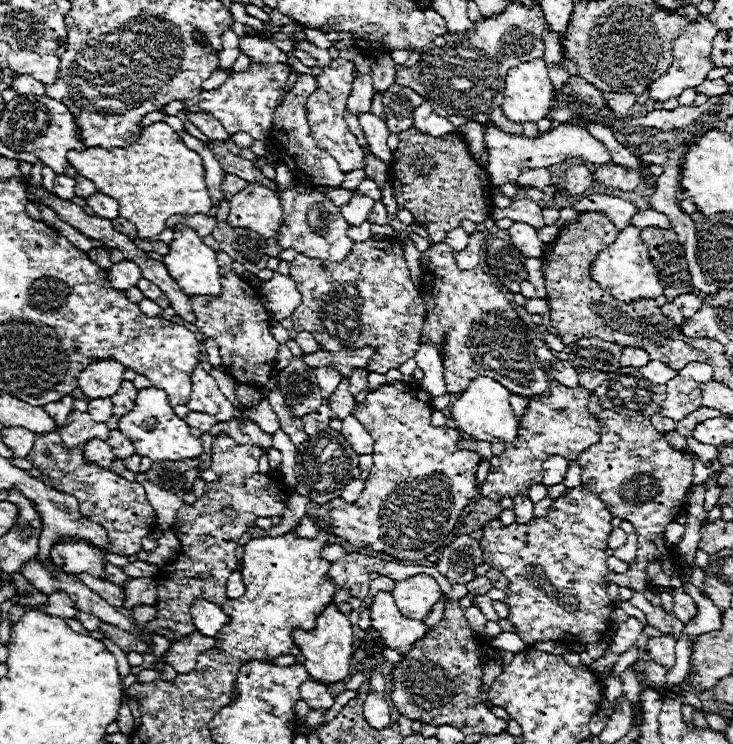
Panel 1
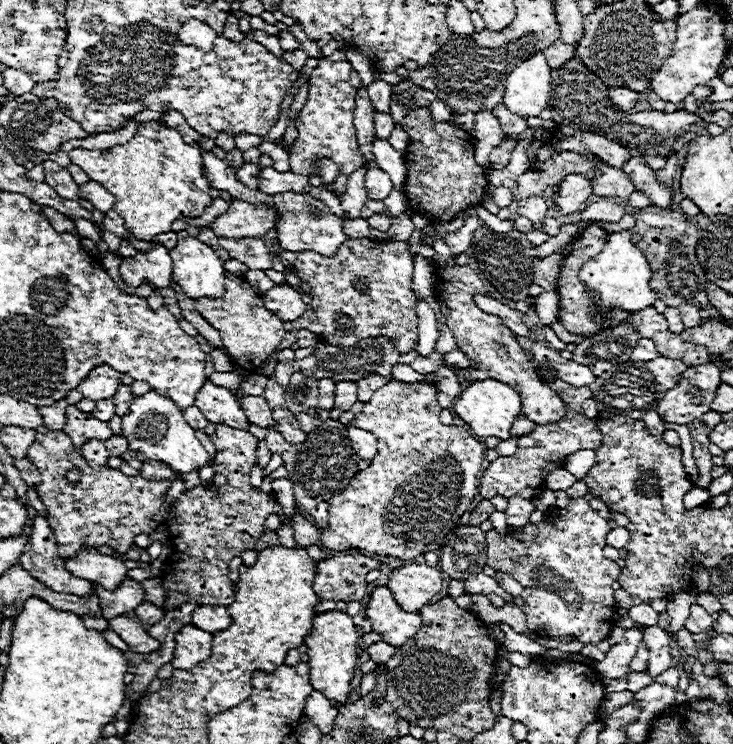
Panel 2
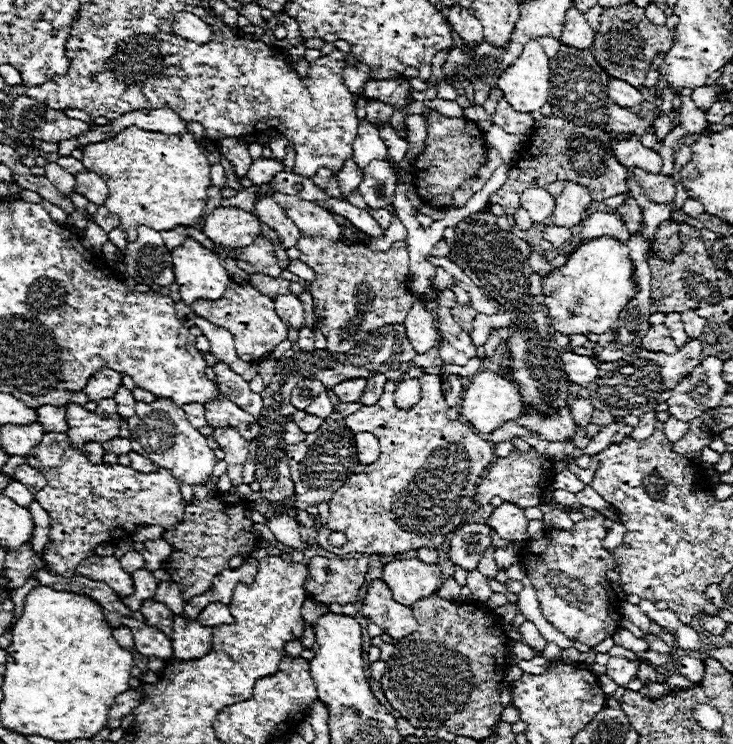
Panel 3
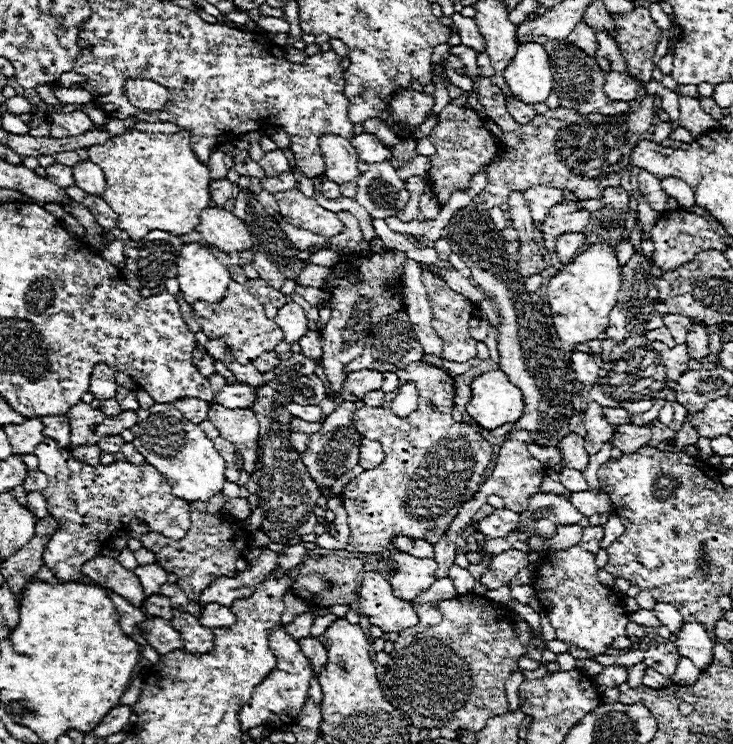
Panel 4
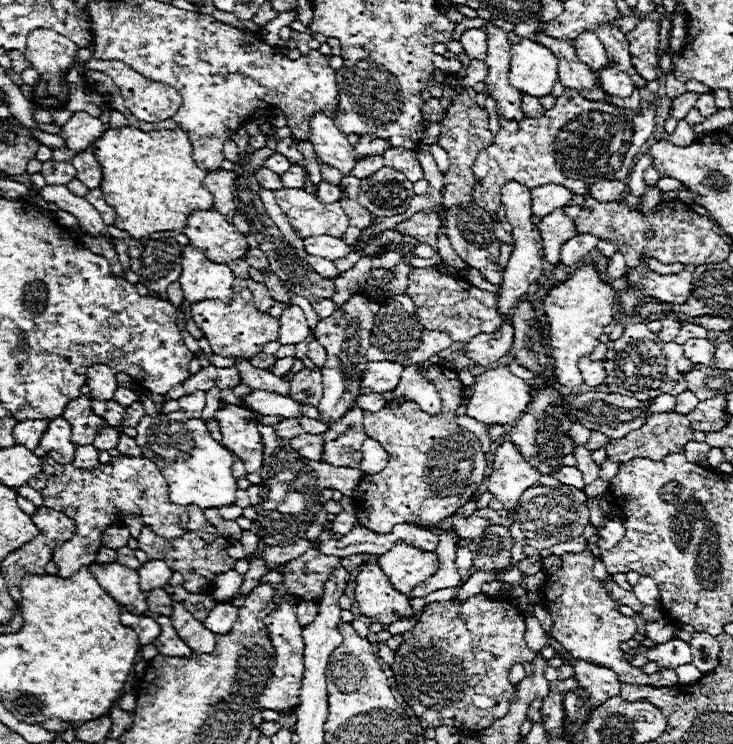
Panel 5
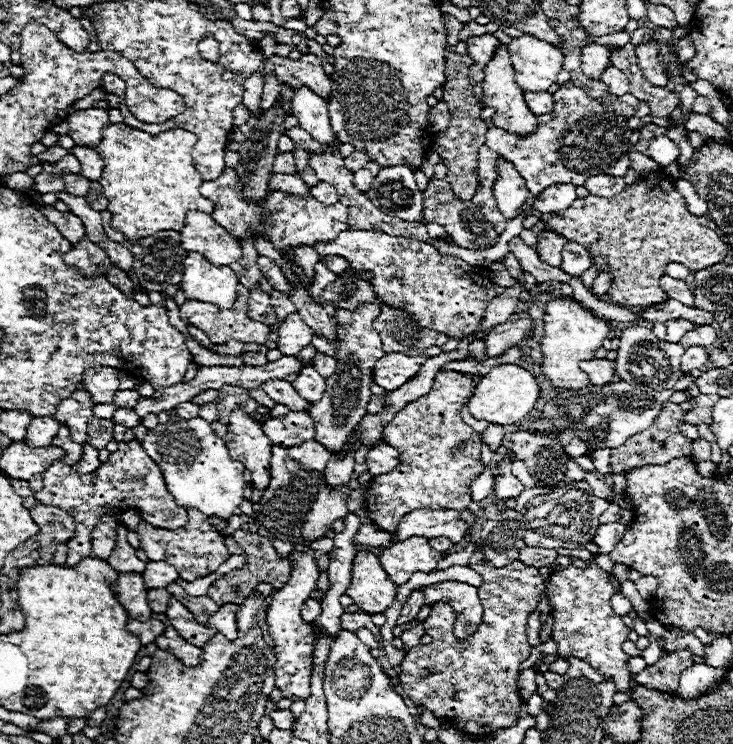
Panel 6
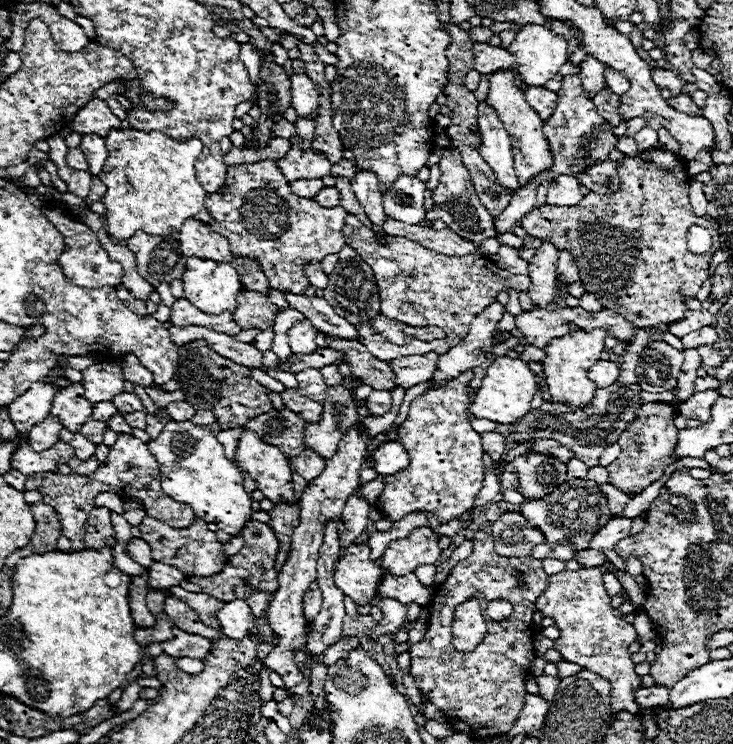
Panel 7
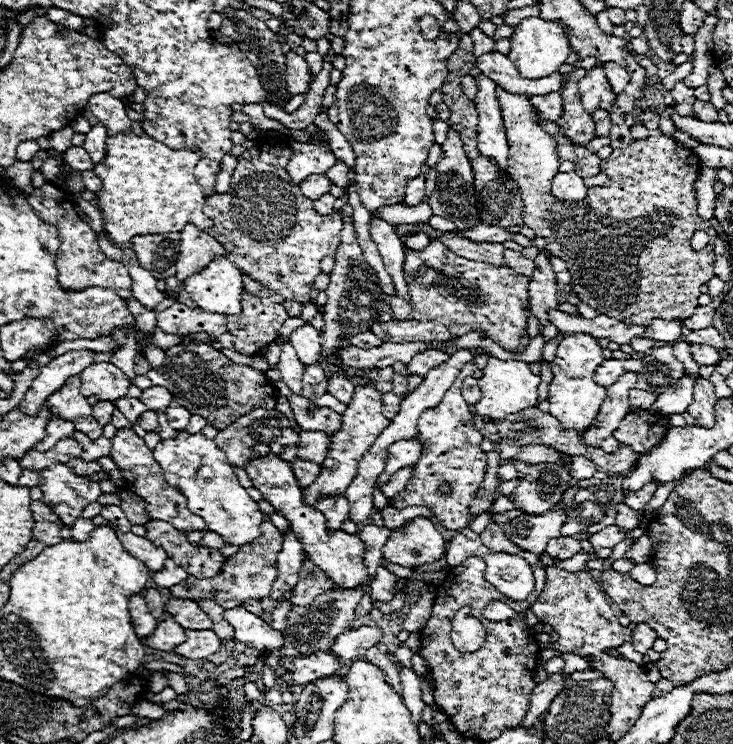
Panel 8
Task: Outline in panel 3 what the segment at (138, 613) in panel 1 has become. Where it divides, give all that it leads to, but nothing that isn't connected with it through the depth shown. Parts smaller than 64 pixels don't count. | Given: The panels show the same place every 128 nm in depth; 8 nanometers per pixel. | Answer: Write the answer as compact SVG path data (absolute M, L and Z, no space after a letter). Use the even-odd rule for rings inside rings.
M148 598L148 600L142 604L140 612L144 614L146 622L154 622L154 626L162 626L162 630L166 630L166 634L172 632L172 616L174 616L174 614L172 614L172 610L170 610L166 604Z

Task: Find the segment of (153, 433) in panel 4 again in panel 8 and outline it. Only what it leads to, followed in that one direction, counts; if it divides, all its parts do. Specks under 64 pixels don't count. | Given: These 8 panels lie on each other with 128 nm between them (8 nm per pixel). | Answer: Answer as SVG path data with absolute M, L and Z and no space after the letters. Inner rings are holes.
M182 430L178 438L162 440L152 454L162 466L166 480L172 486L178 486L182 494L186 494L190 510L196 516L202 516L208 528L220 534L226 544L242 546L262 534L260 524L264 522L264 514L248 496L246 488L240 486L232 466L226 460L224 450L220 450L214 440L208 440L202 434L186 434Z

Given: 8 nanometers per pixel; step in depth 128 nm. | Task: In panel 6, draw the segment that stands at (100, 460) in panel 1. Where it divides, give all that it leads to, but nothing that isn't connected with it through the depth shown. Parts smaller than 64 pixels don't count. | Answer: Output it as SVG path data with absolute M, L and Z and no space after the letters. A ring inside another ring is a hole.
M86 444L86 446L84 446L84 456L82 456L82 460L80 460L78 464L74 464L72 468L84 474L84 472L94 470L96 466L100 466L100 460L98 460L98 450L96 450L96 448L92 448L90 444Z

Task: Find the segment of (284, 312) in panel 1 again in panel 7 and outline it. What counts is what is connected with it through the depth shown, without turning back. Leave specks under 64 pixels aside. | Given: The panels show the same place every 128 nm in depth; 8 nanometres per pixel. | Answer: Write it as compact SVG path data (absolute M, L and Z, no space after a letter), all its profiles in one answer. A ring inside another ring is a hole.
M308 320L296 322L288 330L288 342L290 342L292 354L312 354L314 350L318 350L316 334L318 334L318 330Z

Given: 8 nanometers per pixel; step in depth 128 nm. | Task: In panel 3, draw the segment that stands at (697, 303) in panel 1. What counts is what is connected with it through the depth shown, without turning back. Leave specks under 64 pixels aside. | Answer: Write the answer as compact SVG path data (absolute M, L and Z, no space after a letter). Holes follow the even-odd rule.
M694 310L682 312L682 320L684 320L684 330L686 330L686 334L688 334L690 340L696 340L696 338L700 338L704 334L706 320L700 318L700 316L696 316Z

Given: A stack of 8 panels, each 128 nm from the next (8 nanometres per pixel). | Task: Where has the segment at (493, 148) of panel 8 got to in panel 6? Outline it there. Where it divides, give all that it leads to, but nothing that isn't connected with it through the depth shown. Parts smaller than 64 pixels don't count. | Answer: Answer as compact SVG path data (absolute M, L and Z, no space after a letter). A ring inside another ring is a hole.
M498 158L496 172L498 172L498 182L494 184L494 198L504 218L510 220L516 216L516 210L526 202L528 188L512 162Z

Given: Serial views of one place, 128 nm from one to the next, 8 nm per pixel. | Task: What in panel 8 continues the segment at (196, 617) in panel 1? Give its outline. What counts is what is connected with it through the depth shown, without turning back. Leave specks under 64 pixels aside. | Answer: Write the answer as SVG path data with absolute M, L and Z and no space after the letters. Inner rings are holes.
M242 606L226 610L224 620L234 626L236 640L252 644L260 652L284 646L284 634L280 630L274 630L268 622L264 622L260 616L244 610Z

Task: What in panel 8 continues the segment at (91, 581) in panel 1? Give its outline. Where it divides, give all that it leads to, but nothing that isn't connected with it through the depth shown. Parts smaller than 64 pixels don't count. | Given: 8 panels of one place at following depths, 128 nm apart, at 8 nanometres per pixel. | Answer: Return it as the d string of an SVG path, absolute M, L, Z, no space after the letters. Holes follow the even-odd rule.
M168 558L168 560L164 562L164 568L162 568L160 572L156 572L152 578L154 578L154 582L156 582L160 588L172 588L174 584L186 580L188 574L184 572L182 566L178 566L172 558Z

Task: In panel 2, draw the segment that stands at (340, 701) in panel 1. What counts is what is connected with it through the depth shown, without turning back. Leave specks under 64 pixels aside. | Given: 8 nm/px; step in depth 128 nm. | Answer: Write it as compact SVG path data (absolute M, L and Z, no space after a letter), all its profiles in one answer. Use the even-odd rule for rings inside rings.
M372 670L370 674L364 674L364 676L362 676L362 682L360 682L360 690L358 690L358 694L360 694L360 696L366 696L368 692L374 690L374 686L376 686L376 670Z

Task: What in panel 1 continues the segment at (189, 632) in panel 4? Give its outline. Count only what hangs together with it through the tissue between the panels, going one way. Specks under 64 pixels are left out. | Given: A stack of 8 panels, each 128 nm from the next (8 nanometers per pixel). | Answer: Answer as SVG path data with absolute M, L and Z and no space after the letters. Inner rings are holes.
M192 632L188 636L182 636L180 640L176 640L170 650L166 652L164 660L166 664L170 664L176 672L186 674L190 670L194 670L196 660L202 652L214 648L214 638L210 636L202 636L200 632Z

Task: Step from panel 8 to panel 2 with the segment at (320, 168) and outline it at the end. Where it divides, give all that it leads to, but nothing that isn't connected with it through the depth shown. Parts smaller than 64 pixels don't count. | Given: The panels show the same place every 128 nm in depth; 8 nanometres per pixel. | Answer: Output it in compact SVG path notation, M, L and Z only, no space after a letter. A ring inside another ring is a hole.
M246 162L236 174L238 174L238 180L240 182L246 182L246 186L250 186L250 188L258 188L258 180L260 180L260 170L262 170L262 166L260 164L250 164L250 162Z

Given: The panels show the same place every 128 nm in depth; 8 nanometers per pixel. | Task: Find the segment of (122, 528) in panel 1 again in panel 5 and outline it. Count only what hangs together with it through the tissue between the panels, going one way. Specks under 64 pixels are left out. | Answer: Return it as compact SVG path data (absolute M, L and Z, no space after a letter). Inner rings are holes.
M120 454L114 456L108 464L100 464L94 470L78 470L72 464L58 464L50 456L44 458L46 462L42 472L48 478L46 488L40 492L44 506L56 508L76 522L74 538L58 546L52 556L62 578L68 578L70 574L74 574L74 570L80 570L80 566L92 564L100 550L102 532L112 524L120 524L128 514L142 516L144 524L162 538L178 538L184 534L184 528L188 524L186 508L168 500L168 482L160 474L158 466L148 458L132 458Z

